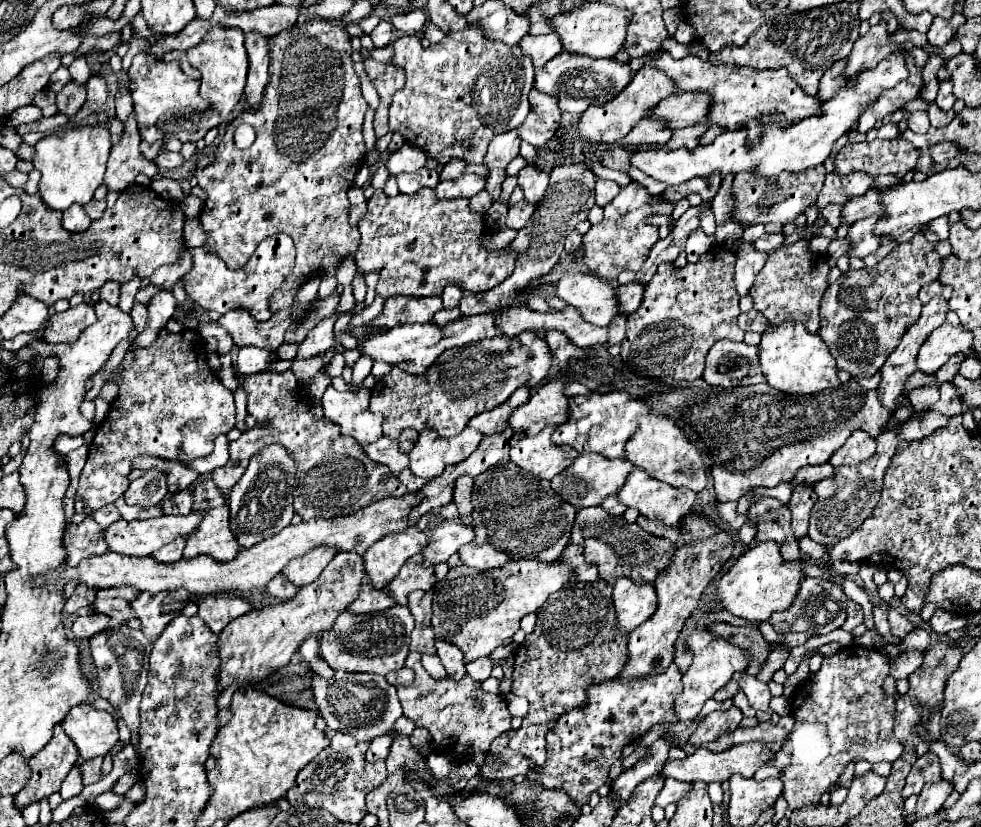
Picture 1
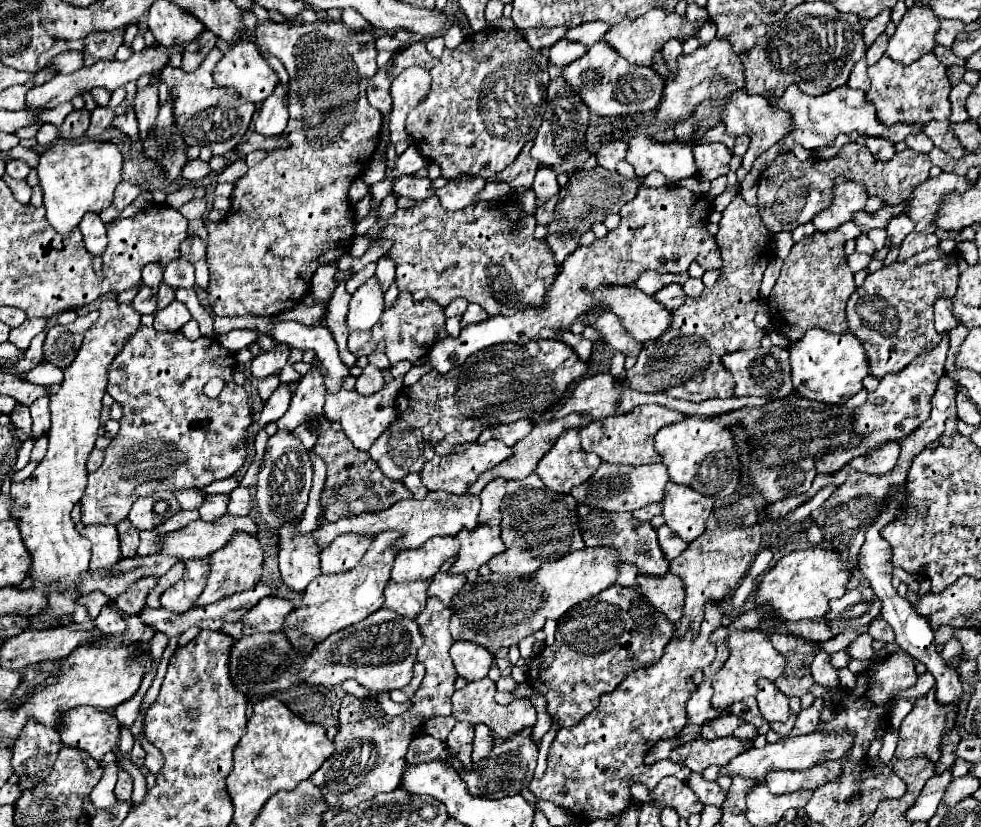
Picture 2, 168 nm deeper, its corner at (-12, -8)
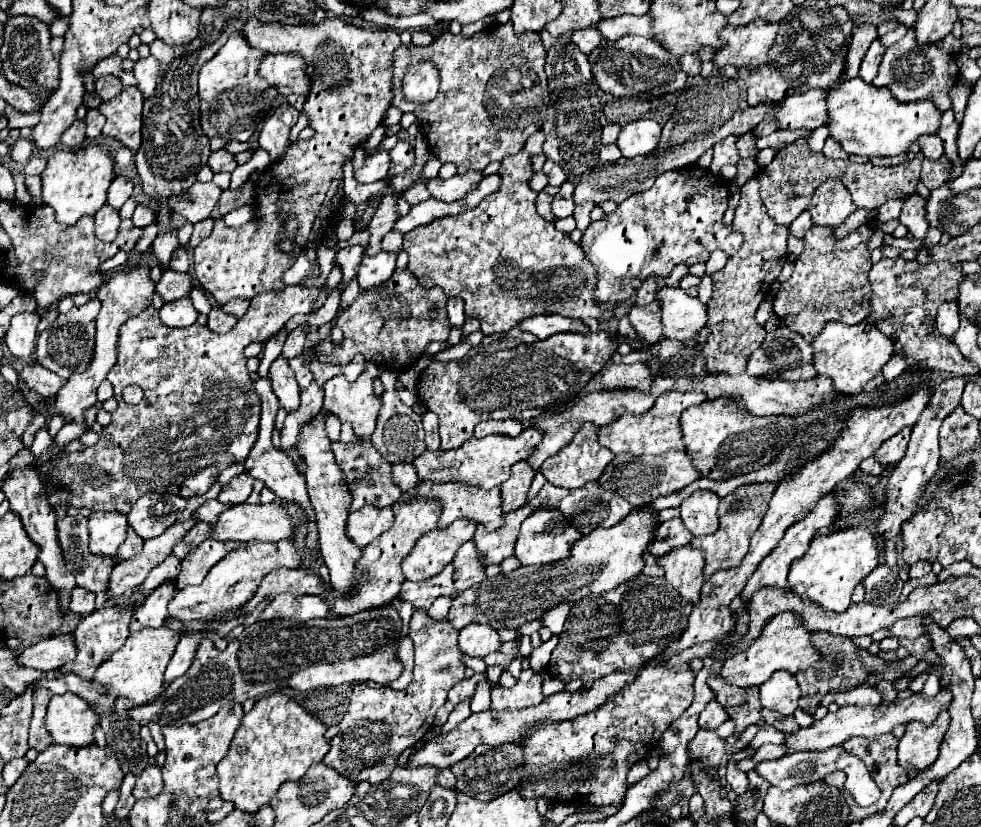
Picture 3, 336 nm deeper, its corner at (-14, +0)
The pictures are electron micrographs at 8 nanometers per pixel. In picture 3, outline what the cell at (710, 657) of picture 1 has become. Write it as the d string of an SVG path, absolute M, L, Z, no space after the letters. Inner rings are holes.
M784 612L766 624L760 638L754 640L750 648L728 658L720 672L734 686L752 686L752 684L760 686L776 670L786 670L790 674L796 674L798 670L814 668L820 660L822 660L822 652L812 644L812 632L802 626L802 618L798 614Z

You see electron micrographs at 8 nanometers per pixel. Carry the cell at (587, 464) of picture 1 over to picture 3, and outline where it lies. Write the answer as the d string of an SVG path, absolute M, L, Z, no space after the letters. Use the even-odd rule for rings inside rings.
M670 450L662 456L640 456L640 458L632 456L632 454L618 454L608 464L608 468L598 478L598 482L606 490L614 490L622 498L626 498L632 506L638 508L642 504L654 502L660 496L668 496L676 490L682 490L684 486L692 484L698 478L700 478L700 474L698 474L696 466L690 462L686 450Z

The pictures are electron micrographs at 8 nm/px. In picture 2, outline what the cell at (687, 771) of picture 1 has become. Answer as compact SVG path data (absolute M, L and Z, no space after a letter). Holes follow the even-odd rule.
M810 732L806 736L794 736L794 738L786 738L782 742L776 744L766 744L762 750L758 748L750 748L742 754L738 754L736 758L732 758L732 762L728 762L728 766L722 766L718 772L720 776L742 776L742 778L750 778L750 780L762 780L768 772L772 770L806 770L814 764L820 764L824 760L832 760L832 758L842 758L852 746L852 736L844 734L844 736L834 736L834 734L822 734L822 732Z

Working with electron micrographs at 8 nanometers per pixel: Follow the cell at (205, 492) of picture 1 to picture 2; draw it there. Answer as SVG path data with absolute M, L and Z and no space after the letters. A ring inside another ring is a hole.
M238 486L236 490L232 490L228 494L228 514L234 514L234 516L246 516L250 510L252 510L252 494L248 488L244 486Z

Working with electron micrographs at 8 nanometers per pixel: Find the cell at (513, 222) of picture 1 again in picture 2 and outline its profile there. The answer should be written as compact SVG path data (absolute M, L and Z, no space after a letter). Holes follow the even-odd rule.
M552 198L552 200L544 202L542 206L538 206L538 208L536 208L536 214L534 214L534 218L536 218L536 222L538 222L540 226L546 226L546 224L550 224L550 222L552 222L554 206L556 206L556 198Z

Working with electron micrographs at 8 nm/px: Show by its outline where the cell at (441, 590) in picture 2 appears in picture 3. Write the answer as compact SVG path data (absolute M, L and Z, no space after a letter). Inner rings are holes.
M466 542L466 546L462 546L452 562L456 566L456 588L458 594L464 592L466 588L480 584L486 580L486 564L480 560L480 552L474 546L474 542Z

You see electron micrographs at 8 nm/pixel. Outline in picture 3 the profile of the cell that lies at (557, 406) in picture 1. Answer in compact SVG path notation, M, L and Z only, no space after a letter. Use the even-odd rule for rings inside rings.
M610 362L602 374L602 388L632 388L632 390L650 390L652 372L648 362L634 364L614 364Z

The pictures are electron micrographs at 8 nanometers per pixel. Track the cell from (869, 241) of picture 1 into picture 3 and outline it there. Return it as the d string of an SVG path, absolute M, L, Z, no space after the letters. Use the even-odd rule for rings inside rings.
M912 194L904 200L902 206L902 214L900 214L900 222L904 226L908 226L910 234L918 240L924 240L928 234L928 220L926 220L926 200L918 194Z

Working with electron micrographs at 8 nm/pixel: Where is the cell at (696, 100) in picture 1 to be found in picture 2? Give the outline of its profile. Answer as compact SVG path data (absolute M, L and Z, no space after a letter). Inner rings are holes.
M736 90L726 98L724 108L720 110L720 120L726 126L728 136L742 136L742 134L750 136L750 150L742 156L742 164L736 170L738 182L742 182L744 176L750 172L750 166L756 160L756 156L762 154L766 148L770 148L772 144L776 144L780 138L784 138L784 134L788 134L788 128L790 128L790 116L788 114L784 114L782 110L770 108L766 98L746 94L744 90Z

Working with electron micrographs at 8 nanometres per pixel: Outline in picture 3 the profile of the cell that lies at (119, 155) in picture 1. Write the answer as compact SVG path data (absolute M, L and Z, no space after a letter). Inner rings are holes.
M154 56L138 60L134 66L134 76L138 80L138 90L142 92L142 96L150 98L150 94L154 94L154 86L158 80L158 60Z

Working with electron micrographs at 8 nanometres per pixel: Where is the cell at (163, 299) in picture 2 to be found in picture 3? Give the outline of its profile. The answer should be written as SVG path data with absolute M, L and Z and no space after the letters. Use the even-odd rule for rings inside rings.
M180 246L174 254L172 254L172 260L170 260L170 268L172 270L178 270L178 272L188 272L188 252L184 246Z

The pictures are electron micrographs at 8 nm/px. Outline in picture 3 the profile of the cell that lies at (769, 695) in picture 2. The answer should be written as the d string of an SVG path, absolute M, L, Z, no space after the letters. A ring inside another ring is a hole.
M774 672L770 680L760 686L760 702L764 708L776 710L784 716L796 712L800 700L800 688L792 674Z

